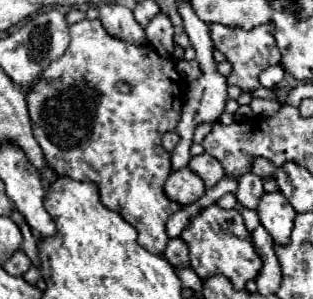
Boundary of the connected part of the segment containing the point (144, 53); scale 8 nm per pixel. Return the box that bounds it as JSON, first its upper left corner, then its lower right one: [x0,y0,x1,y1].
[25,19,187,255]

